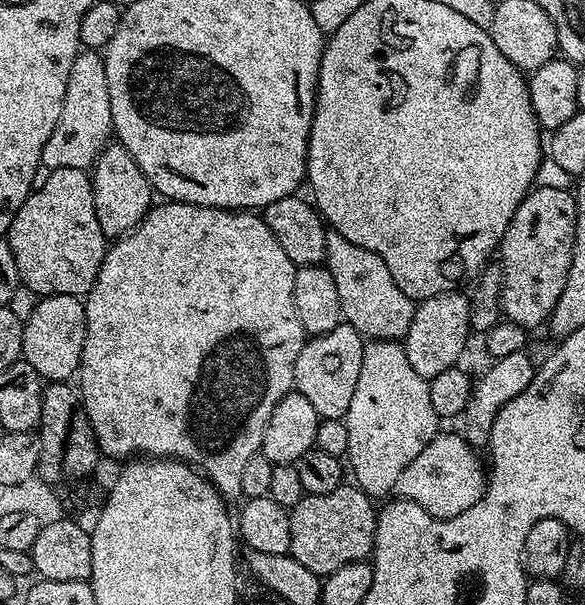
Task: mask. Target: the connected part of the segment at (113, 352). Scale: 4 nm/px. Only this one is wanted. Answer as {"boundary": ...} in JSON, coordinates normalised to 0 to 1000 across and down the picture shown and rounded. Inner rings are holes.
{"boundary":[[[270,334],[258,342],[250,352],[248,360],[239,365],[226,382],[215,385],[214,390],[197,395],[193,402],[183,408],[181,423],[174,428],[174,438],[168,448],[164,466],[154,481],[144,491],[147,506],[147,557],[144,559],[144,579],[140,580],[140,600],[137,603],[137,623],[140,621],[140,635],[137,633],[137,653],[140,669],[150,684],[150,698],[157,698],[157,711],[168,726],[168,745],[176,755],[181,754],[215,754],[209,757],[229,757],[241,750],[250,757],[289,757],[292,760],[308,760],[313,767],[323,767],[326,774],[342,777],[352,792],[362,795],[366,808],[373,812],[388,828],[398,830],[414,820],[410,810],[410,783],[417,779],[417,769],[424,764],[424,757],[443,752],[448,745],[448,732],[451,731],[451,711],[458,701],[458,691],[465,688],[465,678],[472,671],[472,664],[479,664],[479,658],[485,658],[503,641],[503,607],[506,605],[506,592],[513,585],[518,569],[523,567],[526,557],[523,547],[513,539],[513,526],[506,526],[506,499],[503,498],[503,451],[506,440],[499,433],[499,426],[492,426],[492,420],[485,420],[485,407],[479,407],[479,400],[472,400],[472,387],[465,387],[465,380],[458,380],[453,362],[446,355],[436,354],[427,347],[395,347],[390,344],[350,344],[349,340],[335,340],[333,337],[306,337],[303,334]]]}

